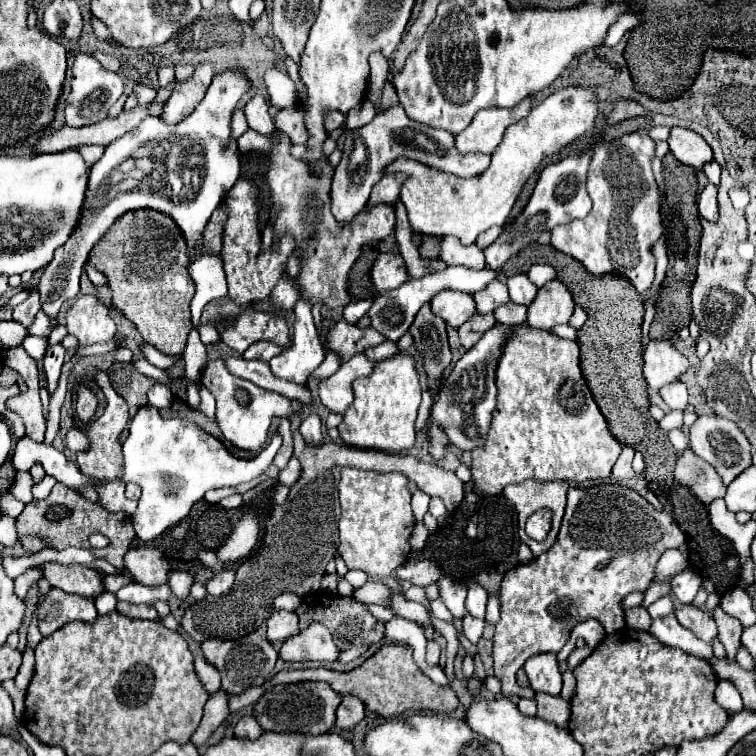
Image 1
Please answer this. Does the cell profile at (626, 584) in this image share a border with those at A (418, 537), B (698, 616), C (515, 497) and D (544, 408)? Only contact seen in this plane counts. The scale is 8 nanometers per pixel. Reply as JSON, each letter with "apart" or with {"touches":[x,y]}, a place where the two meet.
{"A":"apart","B":"apart","C":{"touches":[551,546]},"D":{"touches":[586,484]}}

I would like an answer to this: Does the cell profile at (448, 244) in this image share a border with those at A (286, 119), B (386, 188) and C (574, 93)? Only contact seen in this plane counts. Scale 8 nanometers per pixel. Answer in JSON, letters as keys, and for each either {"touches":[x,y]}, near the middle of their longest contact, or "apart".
{"A":"apart","B":"apart","C":{"touches":[457,239]}}

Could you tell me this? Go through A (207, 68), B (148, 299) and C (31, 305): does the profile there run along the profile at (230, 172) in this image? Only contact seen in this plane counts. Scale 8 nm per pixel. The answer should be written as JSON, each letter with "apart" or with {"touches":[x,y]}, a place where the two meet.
{"A":{"touches":[195,106]},"B":{"touches":[183,239]},"C":{"touches":[38,298]}}

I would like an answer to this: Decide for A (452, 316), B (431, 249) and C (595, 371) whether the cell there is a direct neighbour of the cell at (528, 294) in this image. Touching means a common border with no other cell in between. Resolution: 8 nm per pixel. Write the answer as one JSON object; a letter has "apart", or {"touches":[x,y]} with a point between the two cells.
{"A":"apart","B":"apart","C":{"touches":[516,273]}}

